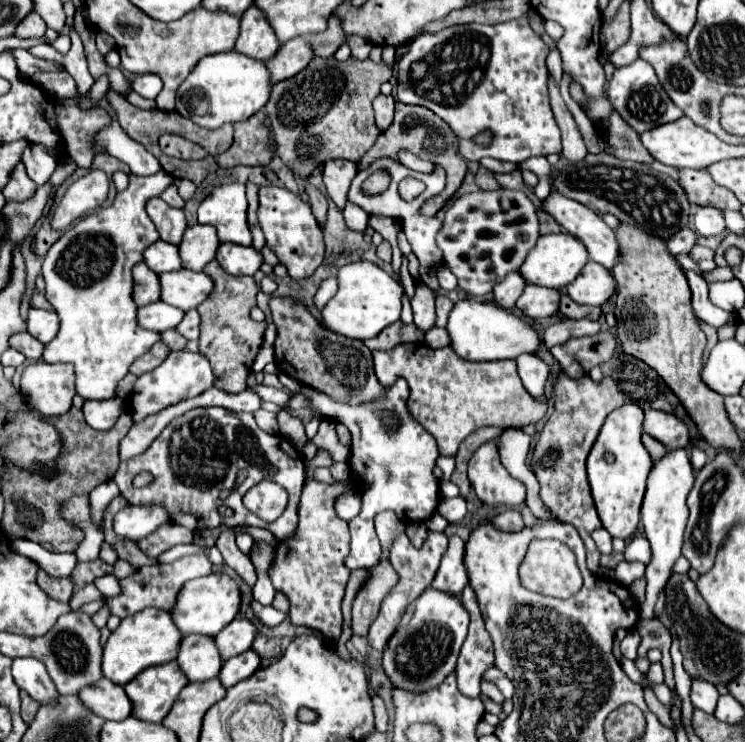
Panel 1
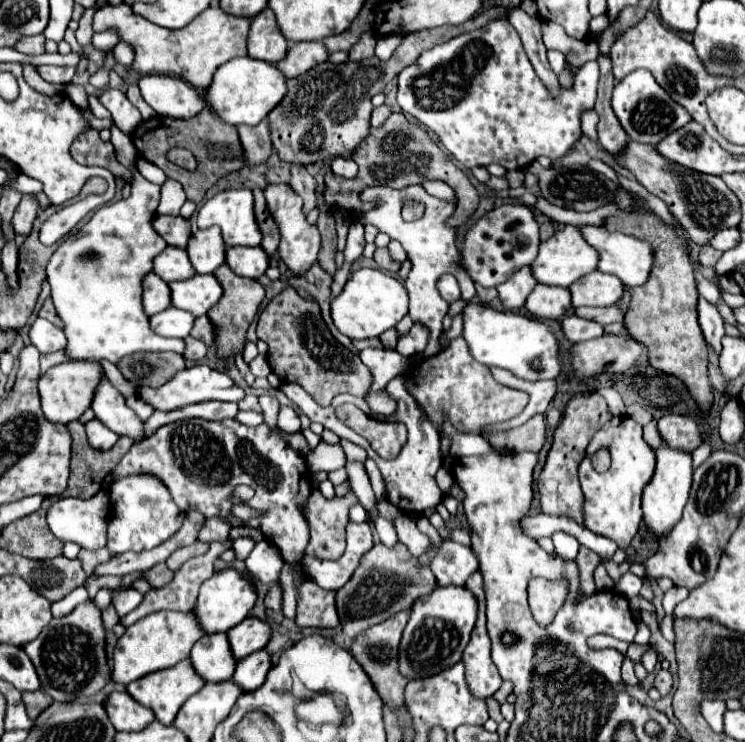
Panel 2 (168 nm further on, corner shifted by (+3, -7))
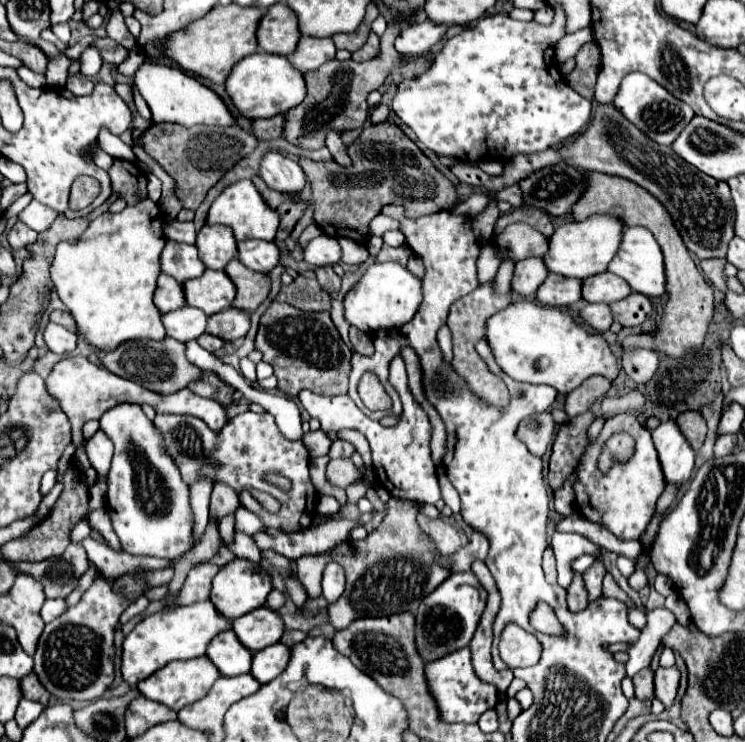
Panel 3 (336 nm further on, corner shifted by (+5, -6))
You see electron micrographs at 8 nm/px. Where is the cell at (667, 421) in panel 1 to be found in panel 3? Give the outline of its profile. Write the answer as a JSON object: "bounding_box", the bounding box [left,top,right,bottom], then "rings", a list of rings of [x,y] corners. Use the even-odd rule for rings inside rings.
{"bounding_box":[675,412,707,450],"rings":[[[681,412],[677,418],[675,418],[679,430],[683,432],[683,436],[687,438],[689,446],[693,450],[699,450],[703,440],[705,440],[705,434],[707,434],[707,426],[705,426],[705,420],[701,418],[701,414],[697,412]]]}

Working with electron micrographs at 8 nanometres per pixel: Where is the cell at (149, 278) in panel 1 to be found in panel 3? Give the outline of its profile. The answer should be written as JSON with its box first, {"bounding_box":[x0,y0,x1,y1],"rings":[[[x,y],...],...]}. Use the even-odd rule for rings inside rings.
{"bounding_box":[153,274,185,314],"rings":[[[161,274],[157,278],[157,290],[153,294],[153,302],[161,314],[181,308],[185,304],[183,302],[183,286],[175,278]]]}

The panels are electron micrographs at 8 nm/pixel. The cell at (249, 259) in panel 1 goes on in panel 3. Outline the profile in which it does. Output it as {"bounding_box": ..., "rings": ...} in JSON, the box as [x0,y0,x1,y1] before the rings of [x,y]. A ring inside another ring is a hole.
{"bounding_box":[237,240,279,274],"rings":[[[245,240],[237,244],[239,260],[245,268],[269,274],[279,264],[279,248],[275,242],[265,240]]]}

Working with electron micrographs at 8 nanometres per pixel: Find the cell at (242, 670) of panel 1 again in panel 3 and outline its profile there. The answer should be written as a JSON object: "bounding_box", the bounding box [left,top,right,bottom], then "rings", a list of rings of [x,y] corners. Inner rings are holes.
{"bounding_box":[251,642,289,684],"rings":[[[277,642],[277,644],[267,646],[253,654],[251,674],[257,682],[267,684],[283,672],[287,662],[289,662],[289,648],[283,646],[281,642]]]}

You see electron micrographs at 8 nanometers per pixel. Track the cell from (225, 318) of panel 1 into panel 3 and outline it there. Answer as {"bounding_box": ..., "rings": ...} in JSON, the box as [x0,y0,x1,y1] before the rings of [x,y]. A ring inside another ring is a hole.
{"bounding_box":[225,258,271,312],"rings":[[[233,258],[227,264],[225,272],[235,282],[235,288],[237,288],[237,296],[233,300],[233,308],[243,310],[243,312],[251,312],[251,310],[255,312],[259,308],[259,304],[267,298],[269,290],[271,290],[269,276],[243,268],[237,258]]]}

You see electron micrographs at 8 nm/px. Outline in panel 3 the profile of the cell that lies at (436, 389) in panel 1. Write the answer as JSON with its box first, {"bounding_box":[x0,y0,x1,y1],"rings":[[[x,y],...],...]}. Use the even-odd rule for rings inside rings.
{"bounding_box":[447,284,511,408],"rings":[[[485,284],[485,286],[479,286],[475,292],[459,298],[451,310],[449,310],[449,318],[447,318],[447,326],[451,328],[451,334],[453,334],[453,370],[465,380],[465,384],[469,386],[469,390],[481,400],[481,402],[487,402],[489,406],[495,406],[495,408],[505,408],[511,400],[509,396],[509,390],[507,386],[503,384],[501,378],[493,376],[487,368],[485,368],[485,362],[479,358],[479,354],[475,352],[475,344],[483,338],[483,326],[485,326],[485,318],[499,312],[501,308],[505,308],[507,304],[511,302],[511,294],[505,294],[505,296],[495,296],[491,292],[491,284]]]}

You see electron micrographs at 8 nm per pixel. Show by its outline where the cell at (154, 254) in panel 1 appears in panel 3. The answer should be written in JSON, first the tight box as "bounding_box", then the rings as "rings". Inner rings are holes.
{"bounding_box":[161,240,205,282],"rings":[[[169,240],[161,252],[161,270],[173,276],[177,282],[185,282],[203,274],[205,266],[197,256],[195,246]]]}

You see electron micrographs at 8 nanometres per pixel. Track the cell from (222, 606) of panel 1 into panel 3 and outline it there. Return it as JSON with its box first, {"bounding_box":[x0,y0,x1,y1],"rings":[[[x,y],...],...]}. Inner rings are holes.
{"bounding_box":[209,558,271,620],"rings":[[[241,558],[221,566],[221,570],[213,578],[211,586],[211,596],[209,600],[215,604],[215,610],[223,614],[227,620],[235,620],[259,606],[265,604],[267,594],[271,592],[271,578],[267,572],[251,572],[251,570],[263,570],[259,564],[253,562],[243,562]]]}

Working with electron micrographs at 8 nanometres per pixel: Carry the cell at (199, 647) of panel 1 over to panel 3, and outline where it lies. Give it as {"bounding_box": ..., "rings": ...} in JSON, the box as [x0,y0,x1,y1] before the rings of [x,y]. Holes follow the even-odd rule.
{"bounding_box":[207,630,251,676],"rings":[[[223,630],[207,646],[207,658],[215,664],[221,676],[239,676],[251,668],[251,652],[235,638],[233,630]]]}

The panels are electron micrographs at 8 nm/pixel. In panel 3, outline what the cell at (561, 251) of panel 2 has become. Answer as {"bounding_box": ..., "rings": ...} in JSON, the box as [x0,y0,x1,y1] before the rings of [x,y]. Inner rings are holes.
{"bounding_box":[543,214,623,280],"rings":[[[599,214],[583,222],[567,222],[559,226],[549,238],[549,250],[543,256],[545,268],[553,274],[559,274],[565,278],[579,278],[579,280],[605,272],[607,264],[615,256],[615,250],[619,248],[621,228],[623,228],[621,222],[615,222],[613,218],[603,218]],[[571,274],[579,274],[579,276],[571,276]]]}

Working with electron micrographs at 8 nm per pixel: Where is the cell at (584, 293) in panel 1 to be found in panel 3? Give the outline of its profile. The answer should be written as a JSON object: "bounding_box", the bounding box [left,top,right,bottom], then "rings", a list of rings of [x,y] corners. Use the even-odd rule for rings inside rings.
{"bounding_box":[583,272,631,304],"rings":[[[601,272],[583,280],[583,300],[587,302],[611,304],[623,300],[629,294],[631,294],[629,284],[611,272]]]}

